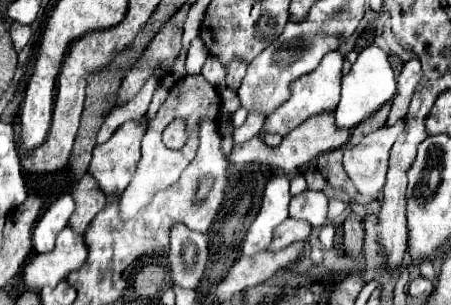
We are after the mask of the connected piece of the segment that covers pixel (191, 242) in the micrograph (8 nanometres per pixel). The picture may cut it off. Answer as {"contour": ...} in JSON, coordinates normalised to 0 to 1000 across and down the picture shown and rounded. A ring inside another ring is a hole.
{"contour":[[[386,738],[373,849],[386,934],[439,941],[461,862],[461,777],[421,757],[412,738]]]}

